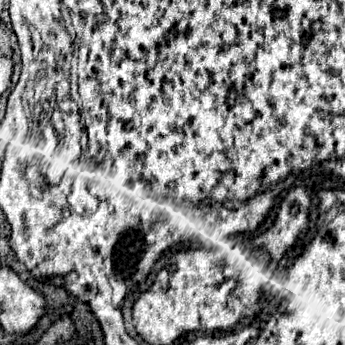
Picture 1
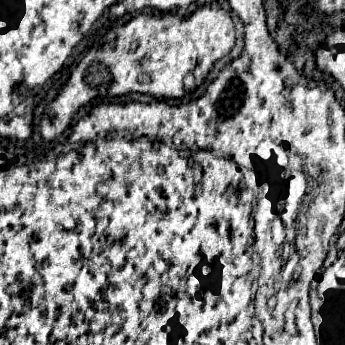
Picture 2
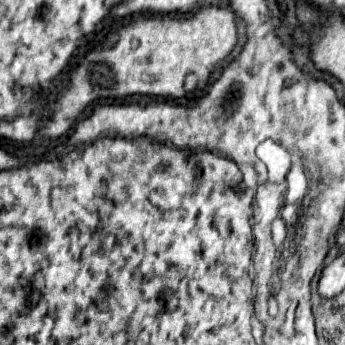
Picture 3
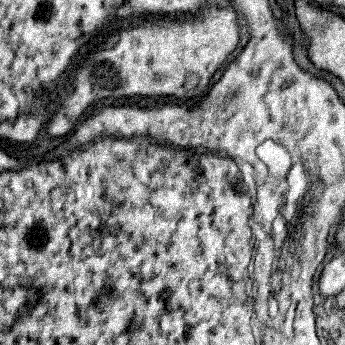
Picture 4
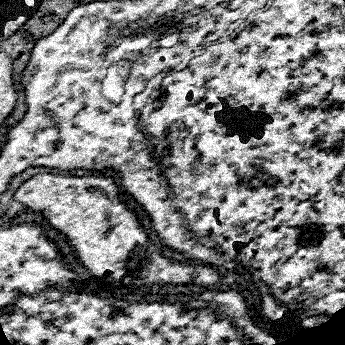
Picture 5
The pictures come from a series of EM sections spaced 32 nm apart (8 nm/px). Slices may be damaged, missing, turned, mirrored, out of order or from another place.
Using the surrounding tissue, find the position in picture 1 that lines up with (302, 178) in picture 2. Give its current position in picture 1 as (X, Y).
(48, 182)

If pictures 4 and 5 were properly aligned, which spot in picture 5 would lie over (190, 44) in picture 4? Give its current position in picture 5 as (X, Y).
(67, 214)

